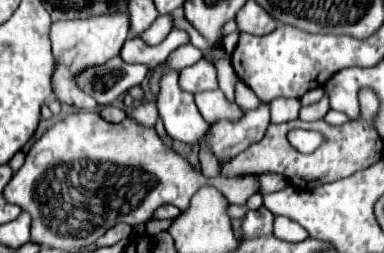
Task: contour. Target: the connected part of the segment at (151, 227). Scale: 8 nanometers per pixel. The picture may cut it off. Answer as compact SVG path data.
M153 219L146 224L146 232L150 236L155 236L158 233L167 230L172 222L173 219L166 219L166 220Z

